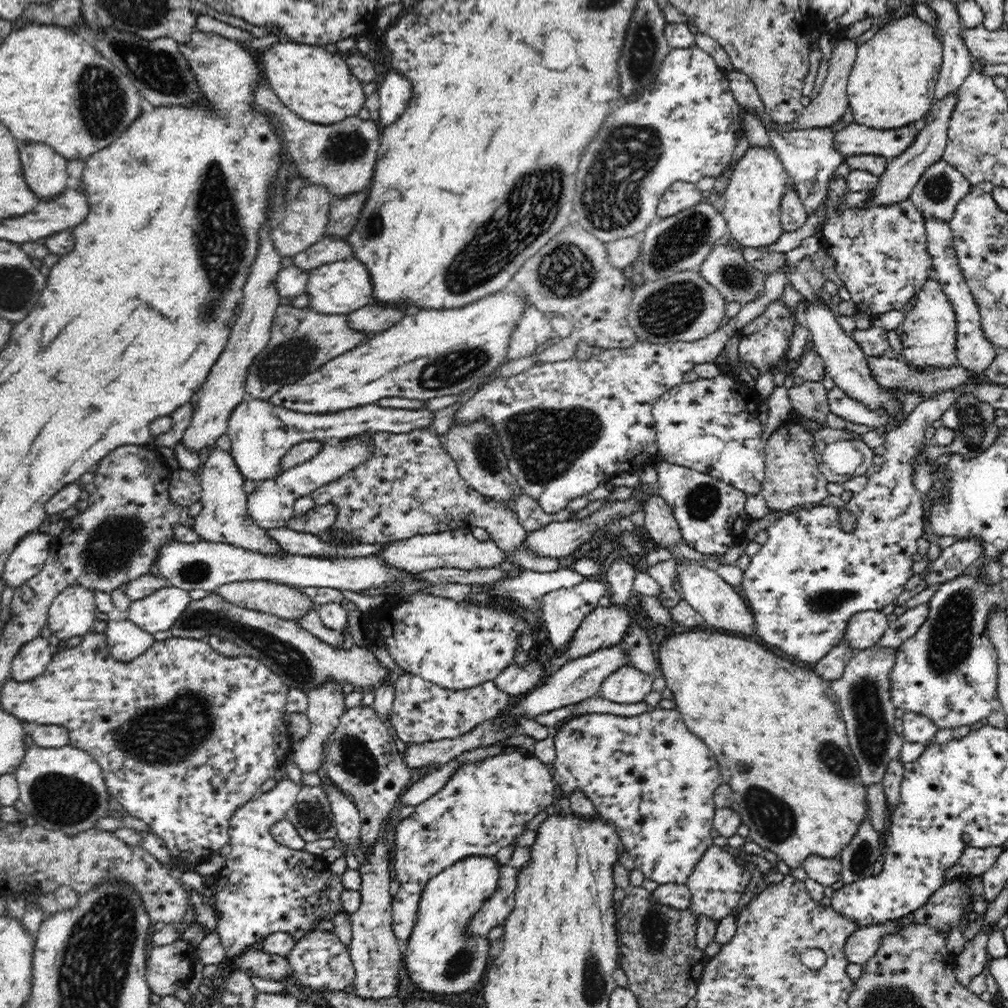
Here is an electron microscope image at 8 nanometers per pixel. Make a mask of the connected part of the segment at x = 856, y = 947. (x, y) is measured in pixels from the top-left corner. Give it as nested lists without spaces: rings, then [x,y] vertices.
[[[898,920],[868,928],[857,928],[852,935],[848,936],[844,944],[846,962],[864,964],[866,960],[870,960],[870,956],[874,956],[874,952],[878,952],[878,944],[882,936],[886,936],[886,933],[894,933],[898,928]]]

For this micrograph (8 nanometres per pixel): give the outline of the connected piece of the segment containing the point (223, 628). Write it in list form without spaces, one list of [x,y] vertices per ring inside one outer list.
[[[214,592],[200,601],[190,601],[189,606],[186,607],[186,610],[174,623],[171,630],[172,637],[197,639],[204,643],[207,642],[205,640],[206,636],[219,634],[224,639],[230,640],[240,646],[244,655],[254,657],[254,659],[266,664],[270,668],[270,671],[274,672],[289,689],[302,690],[302,692],[307,694],[311,690],[324,686],[324,684],[330,684],[330,682],[338,684],[341,686],[341,689],[346,685],[350,685],[354,687],[353,690],[361,690],[363,695],[368,692],[374,694],[376,689],[380,688],[380,686],[386,686],[386,684],[396,688],[396,682],[398,682],[399,678],[396,672],[384,667],[384,663],[380,664],[378,657],[374,655],[374,652],[369,650],[368,646],[354,644],[350,649],[344,649],[342,646],[330,646],[330,644],[322,642],[322,640],[316,638],[305,628],[302,628],[298,622],[284,620],[270,613],[236,606],[230,602],[226,602],[222,597],[218,597],[218,594]]]

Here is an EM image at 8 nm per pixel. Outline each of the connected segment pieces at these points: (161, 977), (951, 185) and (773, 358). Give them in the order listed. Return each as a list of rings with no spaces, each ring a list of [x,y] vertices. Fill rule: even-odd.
[[[180,939],[175,940],[172,944],[152,947],[146,962],[146,982],[151,992],[160,994],[160,996],[166,996],[173,995],[178,988],[186,987],[198,958],[197,946]]]
[[[944,160],[930,166],[915,186],[909,200],[923,218],[939,218],[949,222],[958,202],[970,191],[970,182]]]
[[[783,300],[780,302],[772,302],[762,317],[750,321],[738,332],[738,354],[739,358],[744,362],[750,362],[752,366],[756,366],[758,370],[764,372],[770,366],[785,366],[786,352],[788,352],[788,342],[792,336],[792,323],[793,314],[785,306]],[[782,356],[784,358],[782,359]]]

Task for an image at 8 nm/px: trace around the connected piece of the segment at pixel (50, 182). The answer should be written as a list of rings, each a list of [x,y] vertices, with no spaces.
[[[30,140],[19,142],[19,157],[24,179],[30,190],[36,193],[38,199],[52,199],[67,190],[68,185],[72,182],[72,178],[67,172],[67,160],[50,148],[48,144],[40,144],[40,142],[31,142]]]

